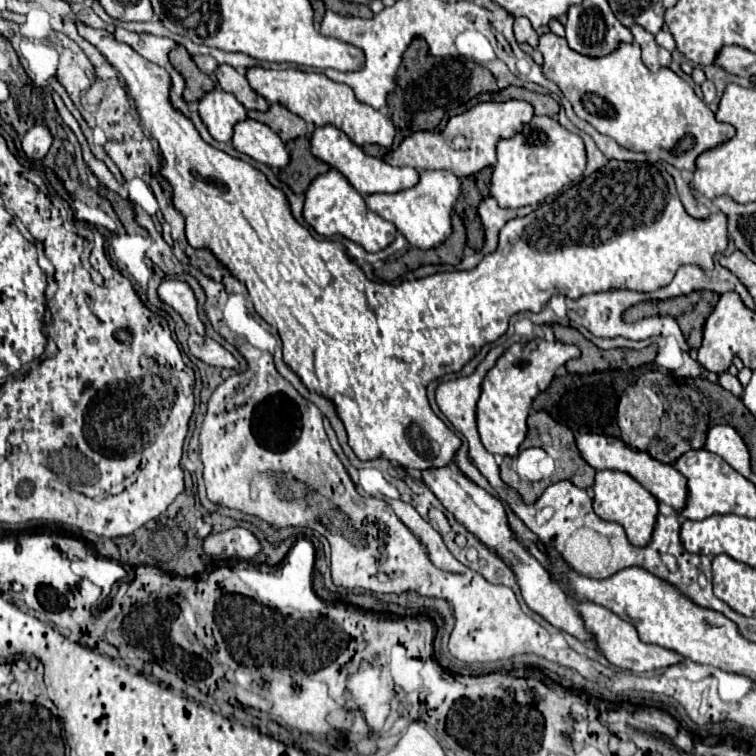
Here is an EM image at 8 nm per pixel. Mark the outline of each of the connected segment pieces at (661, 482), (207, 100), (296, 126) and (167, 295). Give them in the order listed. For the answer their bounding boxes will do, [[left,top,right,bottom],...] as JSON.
[[576,434,684,510],[198,88,246,142],[248,104,308,142],[158,280,204,334]]

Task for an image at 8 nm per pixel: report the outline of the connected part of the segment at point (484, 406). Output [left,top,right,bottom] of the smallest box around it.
[476,338,580,456]

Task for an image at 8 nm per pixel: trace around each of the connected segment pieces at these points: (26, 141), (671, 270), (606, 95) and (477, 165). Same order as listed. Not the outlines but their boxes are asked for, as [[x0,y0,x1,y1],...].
[[22,126,52,160],[78,24,728,646],[536,32,736,172],[384,100,534,176]]

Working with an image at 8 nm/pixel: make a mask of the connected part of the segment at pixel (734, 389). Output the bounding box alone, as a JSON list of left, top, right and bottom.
[718,372,742,396]

